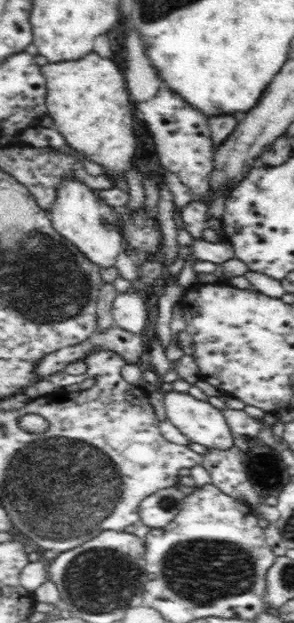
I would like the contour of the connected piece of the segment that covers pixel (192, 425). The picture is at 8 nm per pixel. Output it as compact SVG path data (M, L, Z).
M168 391L163 395L167 420L193 443L220 450L234 444L233 432L220 409L194 398L190 392Z

